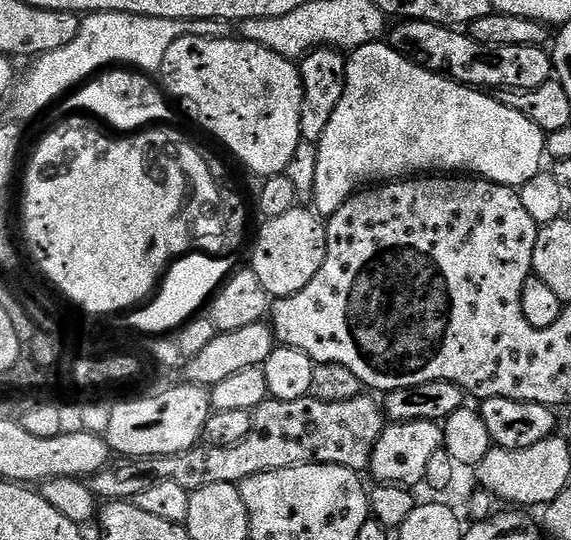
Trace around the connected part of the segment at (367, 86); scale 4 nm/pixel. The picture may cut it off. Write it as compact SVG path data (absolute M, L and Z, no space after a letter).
M389 43L360 45L349 53L346 62L346 85L340 106L336 106L324 134L316 142L318 157L312 208L319 216L328 218L363 186L415 174L466 173L519 189L528 178L543 171L546 137L547 133L520 114L520 110L504 106L485 91L457 84L448 76L422 68L407 56L401 56Z

